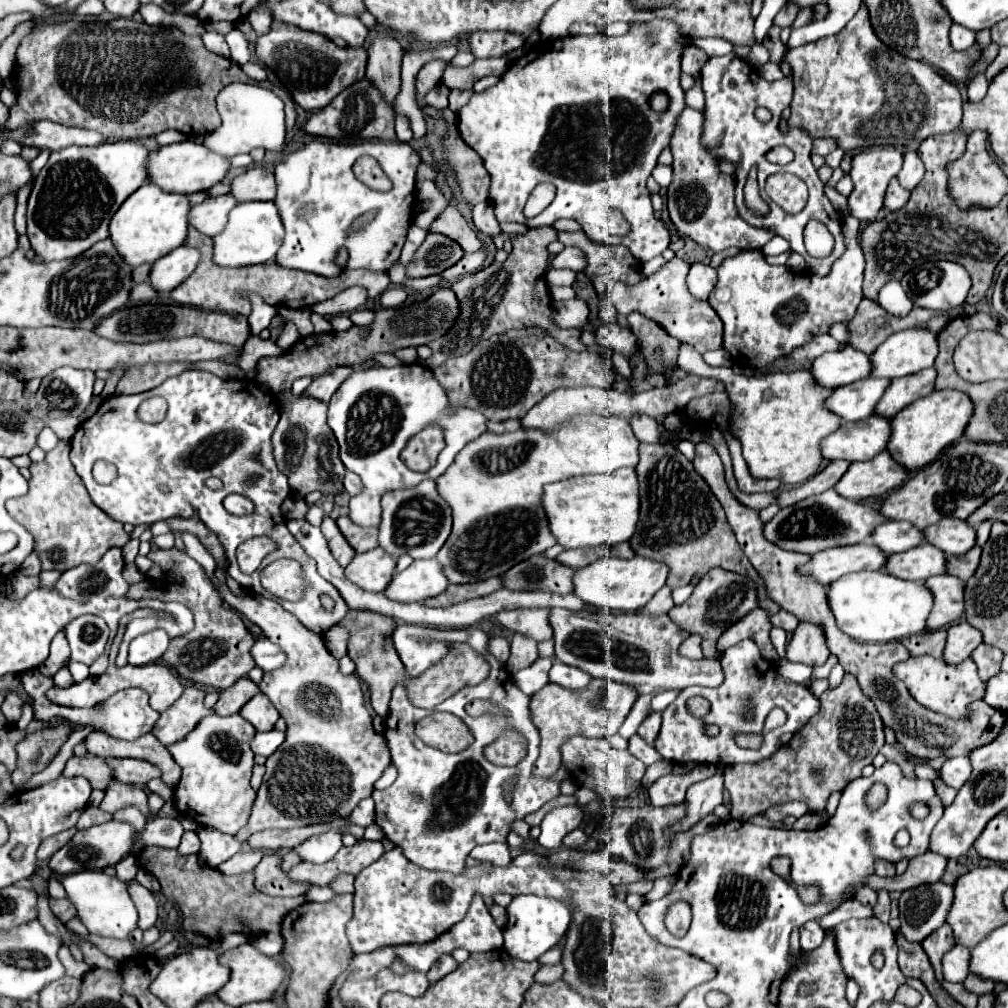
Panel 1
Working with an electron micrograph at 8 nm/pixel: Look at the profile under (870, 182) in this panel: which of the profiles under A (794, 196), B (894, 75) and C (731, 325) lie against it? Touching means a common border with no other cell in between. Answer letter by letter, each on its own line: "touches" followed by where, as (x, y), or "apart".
A: apart
B: touches (878, 147)
C: touches (856, 219)

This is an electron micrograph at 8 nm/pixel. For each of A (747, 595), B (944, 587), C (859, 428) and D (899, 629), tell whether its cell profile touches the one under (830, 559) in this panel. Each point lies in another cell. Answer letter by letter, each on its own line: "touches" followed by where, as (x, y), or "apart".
A: apart
B: apart
C: apart
D: touches (854, 572)

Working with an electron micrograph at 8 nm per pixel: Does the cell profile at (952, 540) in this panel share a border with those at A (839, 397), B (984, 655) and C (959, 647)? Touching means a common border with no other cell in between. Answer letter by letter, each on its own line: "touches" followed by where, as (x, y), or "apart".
A: apart
B: apart
C: apart

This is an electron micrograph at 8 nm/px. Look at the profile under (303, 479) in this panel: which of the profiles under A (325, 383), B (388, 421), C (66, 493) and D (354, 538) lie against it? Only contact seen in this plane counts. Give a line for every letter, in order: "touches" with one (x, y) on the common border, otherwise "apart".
A: touches (315, 398)
B: touches (335, 438)
C: apart
D: apart

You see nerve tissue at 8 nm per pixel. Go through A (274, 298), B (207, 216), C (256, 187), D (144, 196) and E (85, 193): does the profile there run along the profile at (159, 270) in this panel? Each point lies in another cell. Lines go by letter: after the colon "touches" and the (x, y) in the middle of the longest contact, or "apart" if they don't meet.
A: touches (193, 269)
B: apart
C: apart
D: touches (167, 253)
E: apart

